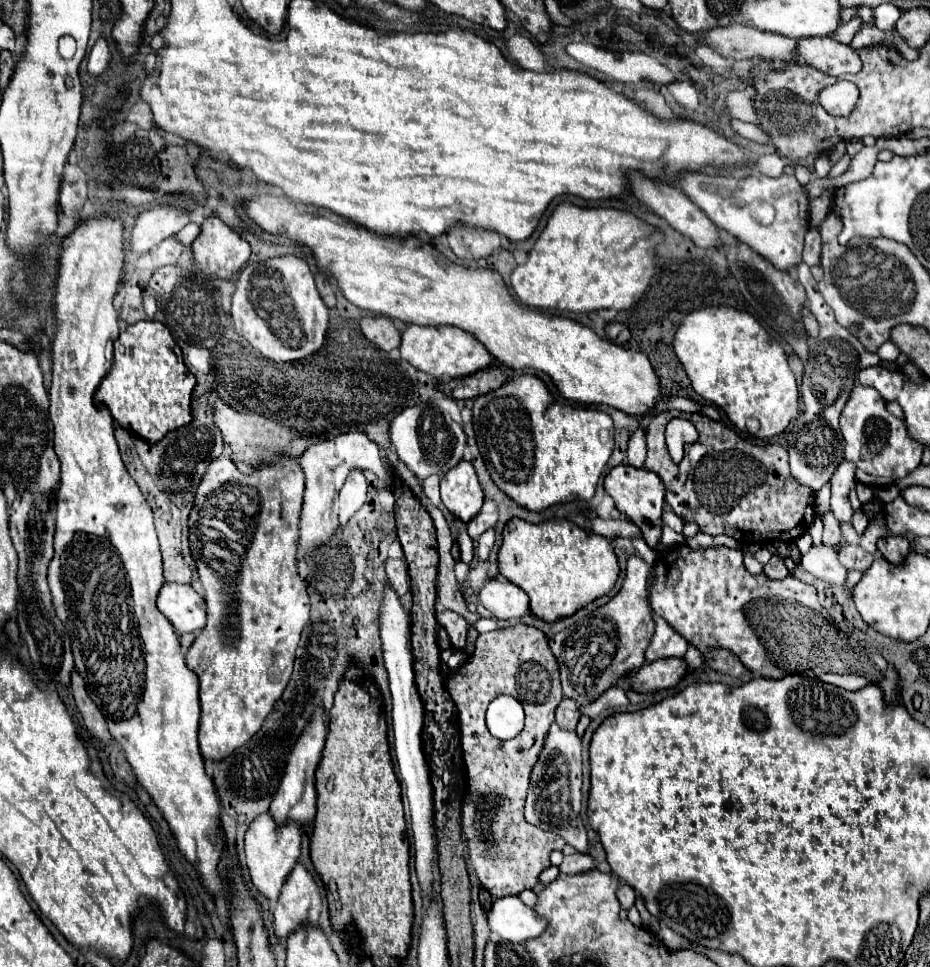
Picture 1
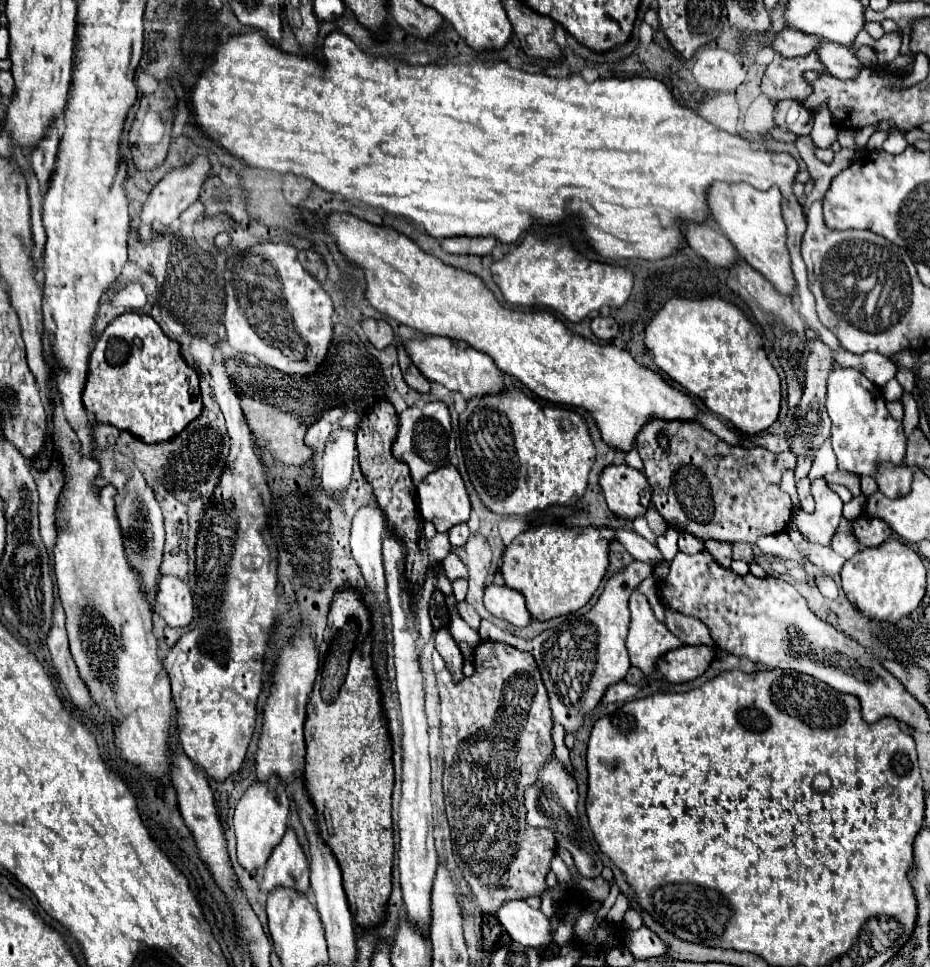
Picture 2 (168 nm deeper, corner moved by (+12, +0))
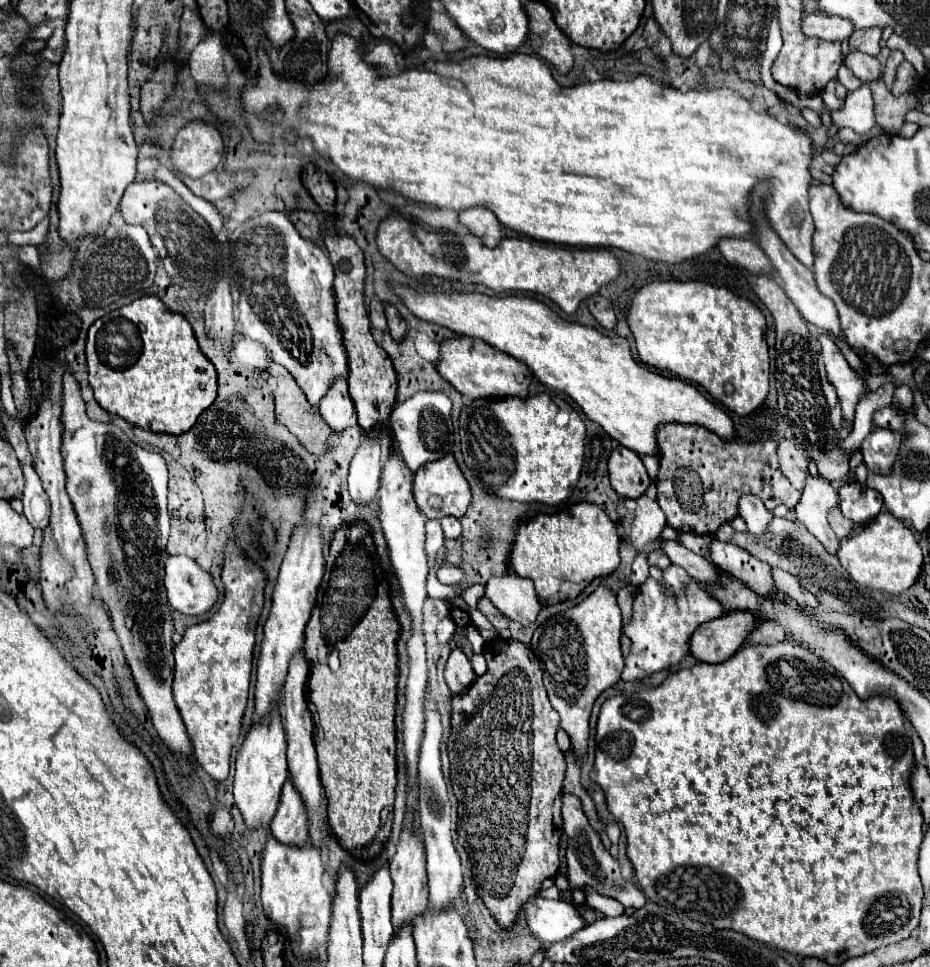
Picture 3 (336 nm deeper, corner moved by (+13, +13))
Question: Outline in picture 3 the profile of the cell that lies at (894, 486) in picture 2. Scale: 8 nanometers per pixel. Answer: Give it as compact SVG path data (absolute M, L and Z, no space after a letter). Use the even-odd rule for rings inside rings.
M874 427L874 431L862 441L862 457L870 471L874 473L890 473L890 467L896 459L896 451L902 443L902 433L892 429Z

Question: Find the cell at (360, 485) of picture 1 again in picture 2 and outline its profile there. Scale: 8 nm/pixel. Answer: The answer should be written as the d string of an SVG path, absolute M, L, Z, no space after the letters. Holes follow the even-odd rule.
M333 430L323 454L323 490L327 496L343 494L353 476L355 434L349 430Z

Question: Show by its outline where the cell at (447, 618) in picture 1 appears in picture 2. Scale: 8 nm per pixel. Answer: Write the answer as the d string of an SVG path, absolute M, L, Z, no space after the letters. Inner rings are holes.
M441 628L439 632L435 632L435 648L441 654L441 658L447 662L447 670L453 674L455 680L463 678L461 666L463 666L463 656L459 646L455 644L449 628Z

